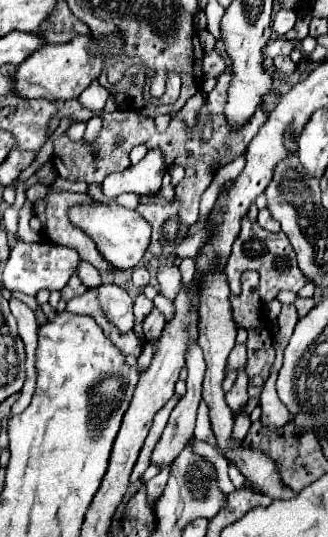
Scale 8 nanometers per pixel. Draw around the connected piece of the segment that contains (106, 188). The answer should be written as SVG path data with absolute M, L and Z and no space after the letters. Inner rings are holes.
M150 151L138 165L108 175L102 183L102 191L110 203L114 203L117 196L127 192L154 195L160 189L162 175L164 175L162 155L160 151Z

